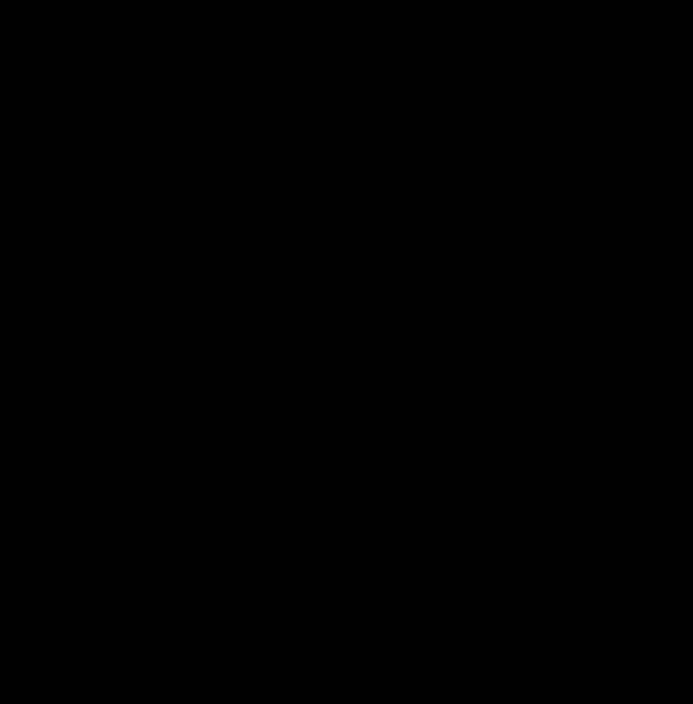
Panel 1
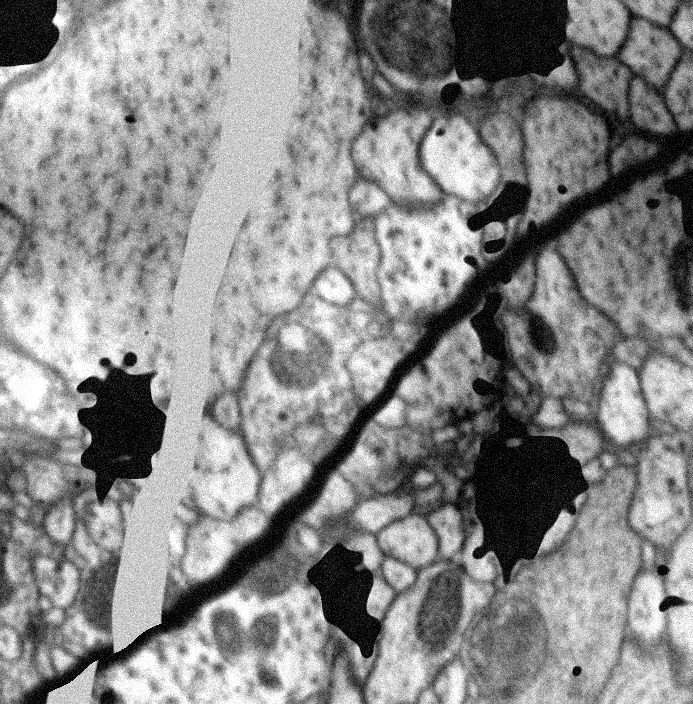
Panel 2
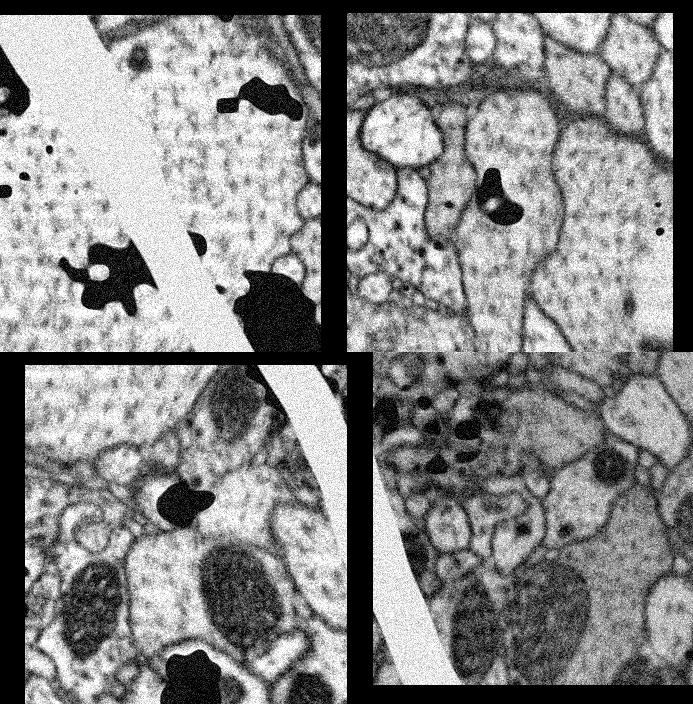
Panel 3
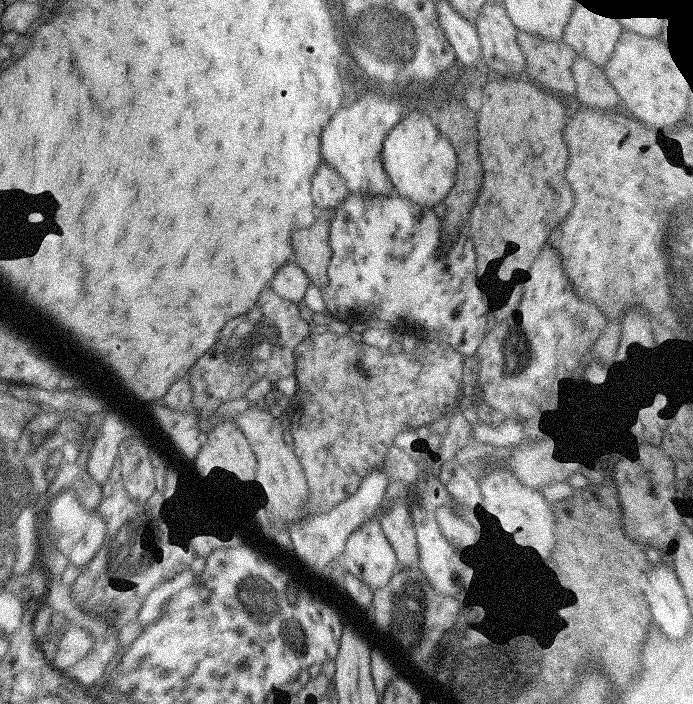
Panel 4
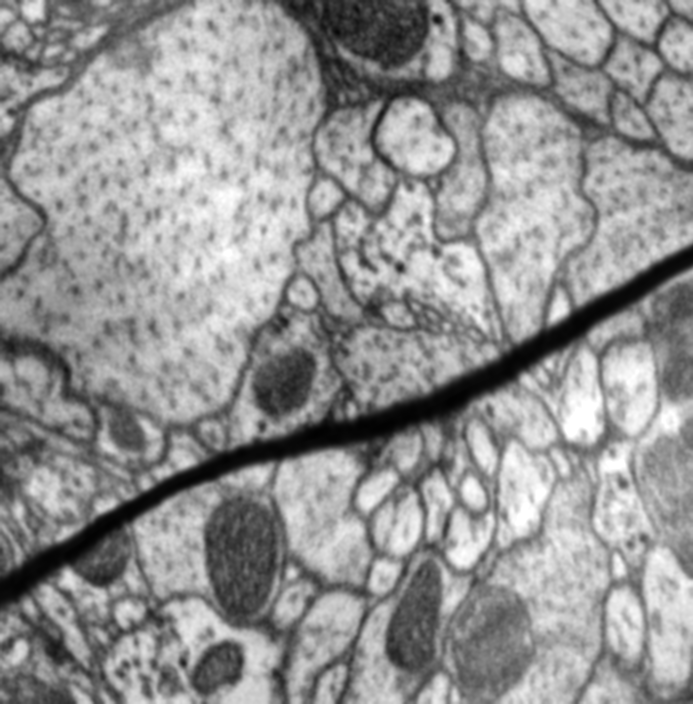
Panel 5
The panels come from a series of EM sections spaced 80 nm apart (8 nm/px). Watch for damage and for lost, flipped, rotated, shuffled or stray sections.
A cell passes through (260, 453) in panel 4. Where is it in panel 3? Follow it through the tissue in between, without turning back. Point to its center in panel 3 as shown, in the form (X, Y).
(323, 555)

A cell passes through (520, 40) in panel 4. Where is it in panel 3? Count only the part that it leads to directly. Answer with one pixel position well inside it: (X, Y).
(577, 78)

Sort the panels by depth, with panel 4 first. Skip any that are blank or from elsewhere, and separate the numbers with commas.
4, 2, 5, 3

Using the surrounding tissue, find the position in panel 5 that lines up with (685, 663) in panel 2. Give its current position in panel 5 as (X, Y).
(670, 653)

